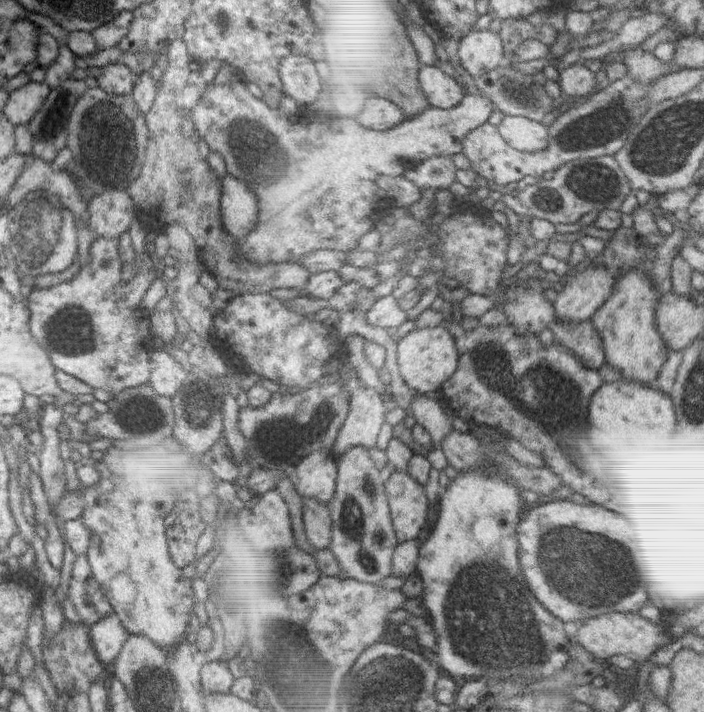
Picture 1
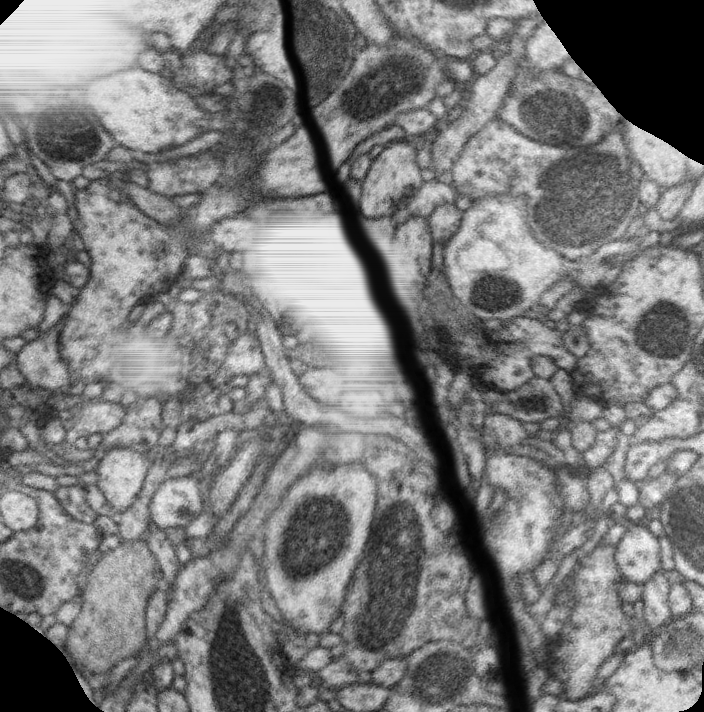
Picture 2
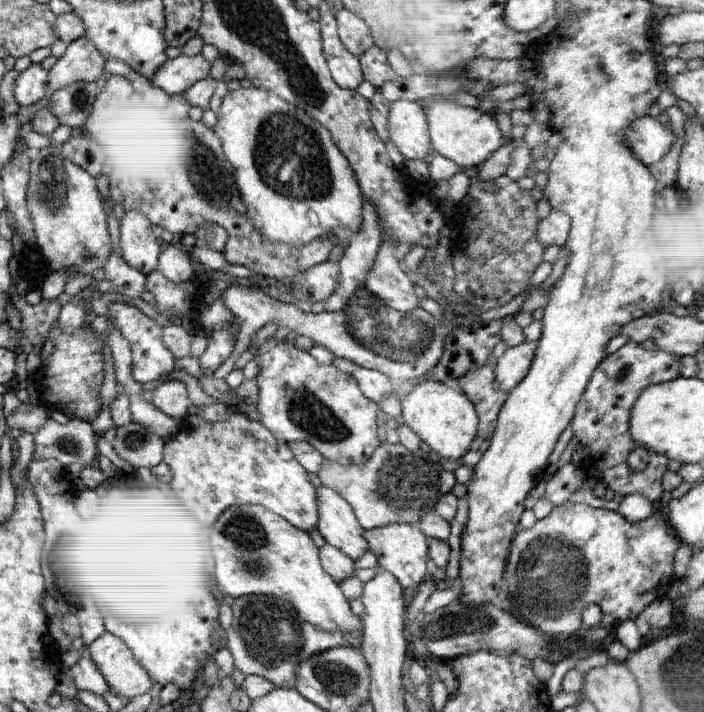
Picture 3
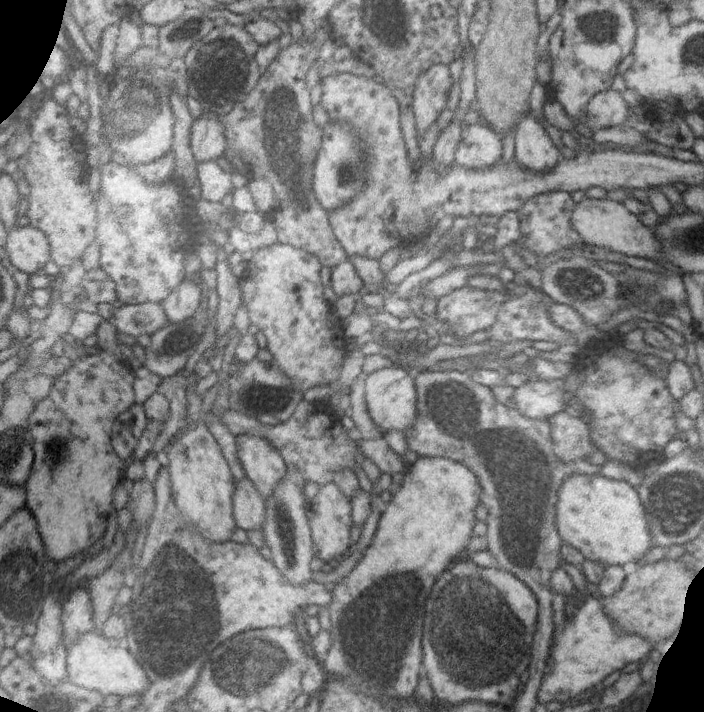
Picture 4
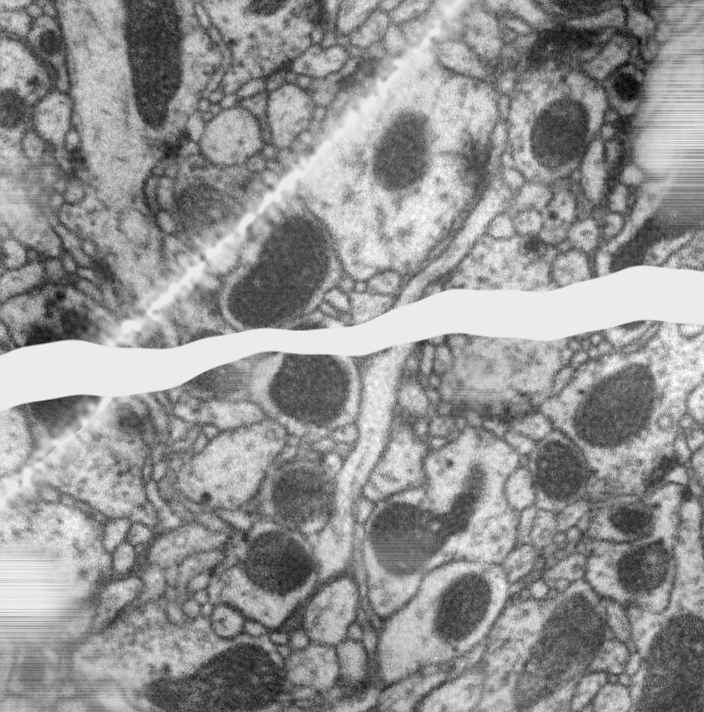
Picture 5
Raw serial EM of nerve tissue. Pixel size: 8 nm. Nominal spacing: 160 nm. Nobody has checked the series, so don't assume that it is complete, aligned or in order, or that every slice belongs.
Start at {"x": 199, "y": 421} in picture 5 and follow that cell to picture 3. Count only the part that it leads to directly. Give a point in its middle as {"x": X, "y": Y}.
{"x": 512, "y": 367}

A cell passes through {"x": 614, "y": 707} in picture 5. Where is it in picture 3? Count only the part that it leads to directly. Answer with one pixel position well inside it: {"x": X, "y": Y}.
{"x": 111, "y": 656}

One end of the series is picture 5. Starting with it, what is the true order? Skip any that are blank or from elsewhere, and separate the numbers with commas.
5, 3, 2, 4, 1

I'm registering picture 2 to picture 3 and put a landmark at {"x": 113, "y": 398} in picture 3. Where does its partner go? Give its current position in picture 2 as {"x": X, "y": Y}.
{"x": 557, "y": 454}

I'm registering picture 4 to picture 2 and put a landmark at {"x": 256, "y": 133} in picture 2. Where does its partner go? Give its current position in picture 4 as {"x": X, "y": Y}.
{"x": 512, "y": 512}

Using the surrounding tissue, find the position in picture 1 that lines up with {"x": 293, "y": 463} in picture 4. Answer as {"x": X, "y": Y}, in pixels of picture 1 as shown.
{"x": 352, "y": 475}

